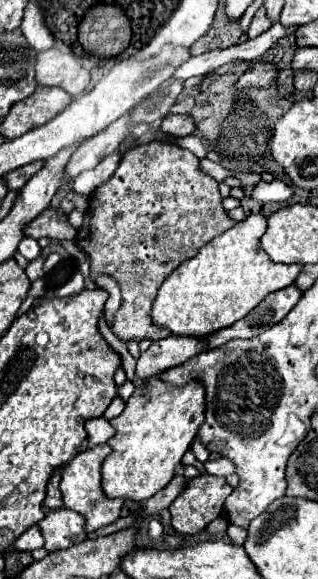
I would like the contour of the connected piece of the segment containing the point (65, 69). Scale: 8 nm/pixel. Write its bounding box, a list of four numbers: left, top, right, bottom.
[36,48,90,96]

